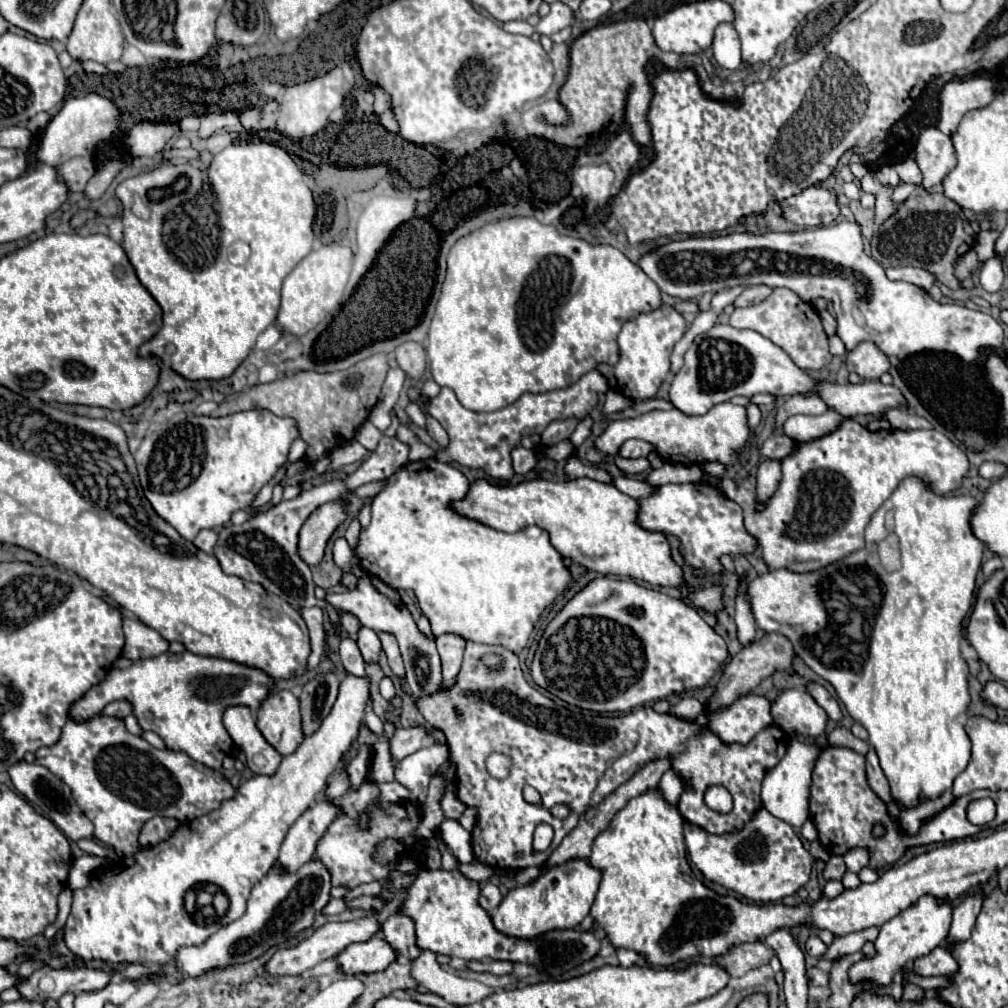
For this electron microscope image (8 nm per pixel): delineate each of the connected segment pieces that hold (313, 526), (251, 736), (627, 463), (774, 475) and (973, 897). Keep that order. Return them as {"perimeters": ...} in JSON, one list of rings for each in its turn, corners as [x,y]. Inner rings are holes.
{"perimeters":[[[[333,500],[319,506],[299,532],[299,554],[311,566],[319,564],[333,532],[347,520],[347,502]]],[[[245,706],[229,708],[223,714],[223,724],[229,736],[233,738],[233,742],[243,748],[247,756],[247,766],[255,774],[263,774],[263,776],[275,774],[283,756],[263,738],[263,734],[255,724],[255,716],[249,708]]],[[[621,456],[615,458],[615,464],[625,470],[627,474],[641,474],[641,472],[647,472],[651,468],[651,462],[647,458],[637,458],[637,460],[625,460]]],[[[765,460],[765,462],[759,464],[759,470],[757,470],[759,508],[777,490],[779,478],[781,478],[781,464],[779,464],[779,460]]],[[[977,890],[975,894],[967,894],[967,898],[961,898],[959,906],[953,908],[953,924],[947,934],[945,946],[949,946],[949,942],[967,940],[971,936],[975,918],[979,916],[979,910],[983,906],[983,898],[985,898],[983,890]]]]}

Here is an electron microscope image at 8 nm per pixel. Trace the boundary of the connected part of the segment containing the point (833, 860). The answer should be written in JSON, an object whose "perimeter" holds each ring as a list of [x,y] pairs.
{"perimeter":[[[831,856],[825,864],[825,870],[823,870],[823,878],[825,880],[841,880],[843,874],[847,872],[847,866],[843,862],[841,856]]]}

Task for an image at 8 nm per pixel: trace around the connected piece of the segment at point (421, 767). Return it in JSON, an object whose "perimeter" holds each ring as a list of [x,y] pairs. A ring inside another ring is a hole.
{"perimeter":[[[431,744],[415,754],[403,758],[395,770],[395,782],[403,782],[411,790],[411,800],[423,804],[427,798],[427,786],[435,770],[449,758],[449,750],[443,744]]]}

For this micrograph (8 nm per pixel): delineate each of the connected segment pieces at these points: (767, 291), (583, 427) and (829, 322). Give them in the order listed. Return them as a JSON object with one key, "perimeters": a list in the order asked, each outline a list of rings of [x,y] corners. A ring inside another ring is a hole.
{"perimeters":[[[[749,286],[737,300],[735,306],[753,306],[771,296],[771,286]]],[[[585,418],[585,420],[575,428],[575,432],[573,432],[573,436],[571,436],[571,442],[573,442],[575,446],[581,446],[583,440],[589,436],[591,424],[593,424],[593,420],[591,420],[591,418]]],[[[821,310],[821,312],[819,312],[819,318],[821,318],[821,324],[823,324],[825,334],[827,334],[827,336],[833,336],[833,334],[837,332],[837,322],[835,322],[835,318],[833,318],[827,310]]]]}

